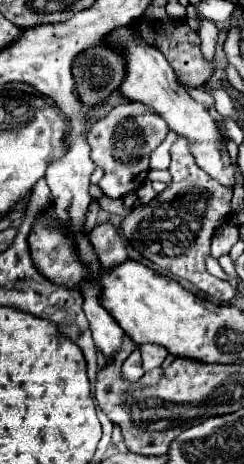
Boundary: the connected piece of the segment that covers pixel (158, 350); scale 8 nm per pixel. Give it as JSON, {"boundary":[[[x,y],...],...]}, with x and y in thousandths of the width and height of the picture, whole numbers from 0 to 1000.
{"boundary":[[[582,744],[574,761],[582,761],[582,791],[590,791],[590,800],[656,791],[664,778],[680,774],[680,765],[689,765],[689,756],[664,744]]]}

